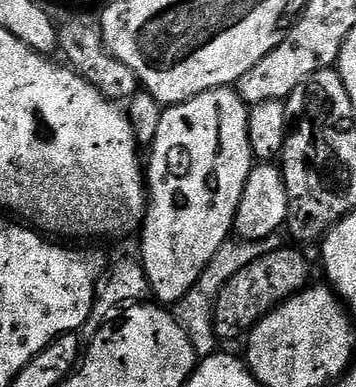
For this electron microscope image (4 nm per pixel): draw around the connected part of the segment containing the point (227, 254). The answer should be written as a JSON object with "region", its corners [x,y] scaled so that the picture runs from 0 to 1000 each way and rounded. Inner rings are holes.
{"region":[[[781,602],[728,623],[643,618],[581,685],[556,731],[514,770],[508,801],[514,798],[517,809],[525,811],[525,819],[520,817],[520,848],[545,886],[548,912],[556,925],[593,922],[596,915],[612,910],[615,879],[601,850],[601,804],[632,734],[654,721],[671,700],[683,700],[683,695],[705,685],[711,674],[722,674],[722,669],[753,654],[767,654],[803,636],[803,615],[795,618],[792,612],[795,607]]]}

